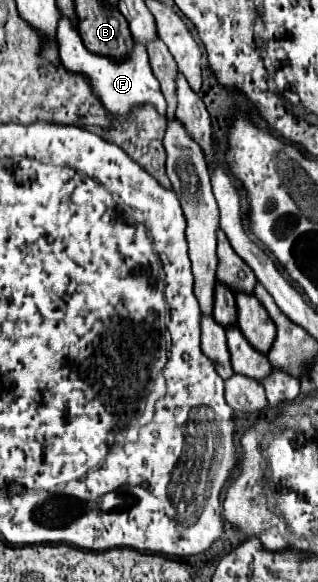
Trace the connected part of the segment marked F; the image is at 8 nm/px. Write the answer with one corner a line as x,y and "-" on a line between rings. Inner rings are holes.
64,16
60,18
56,38
60,44
62,66
72,74
84,74
84,78
88,78
88,82
92,86
92,92
96,92
96,98
100,98
100,102
104,102
104,108
108,112
118,114
118,116
128,116
136,106
154,106
160,116
166,116
166,100
160,94
160,84
158,84
156,76
152,74
152,68
148,64
148,54
142,44
134,42
134,48
132,48
128,60
118,64
112,58
88,52
86,46
82,44
78,30
72,28
72,22

